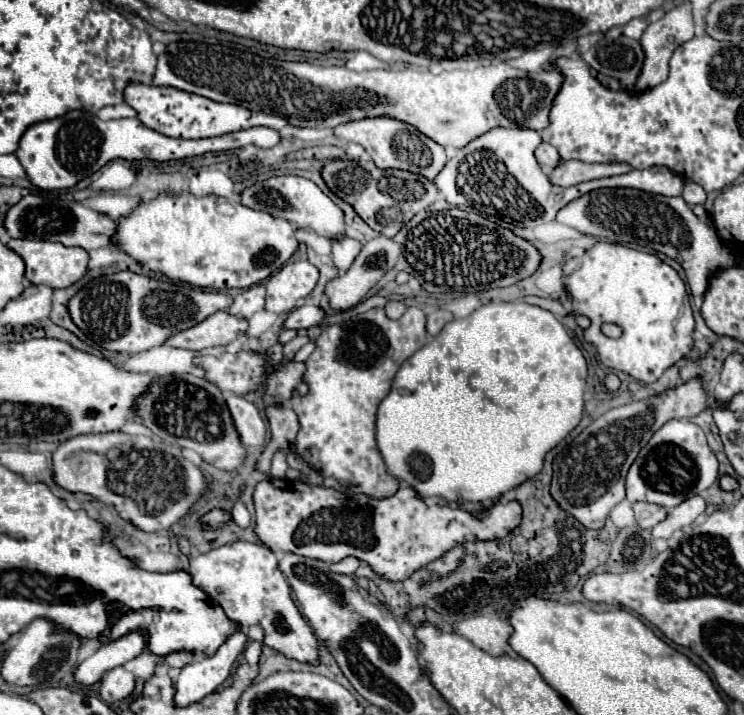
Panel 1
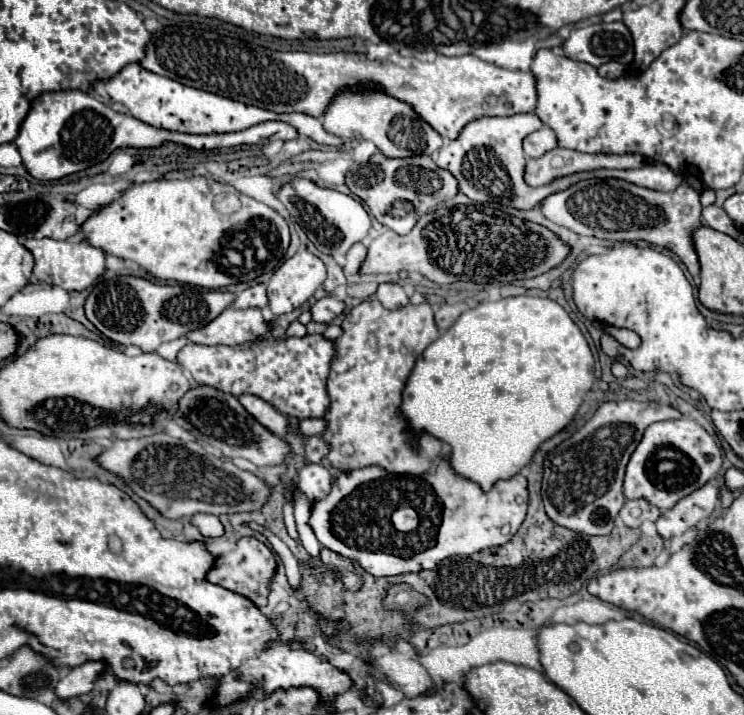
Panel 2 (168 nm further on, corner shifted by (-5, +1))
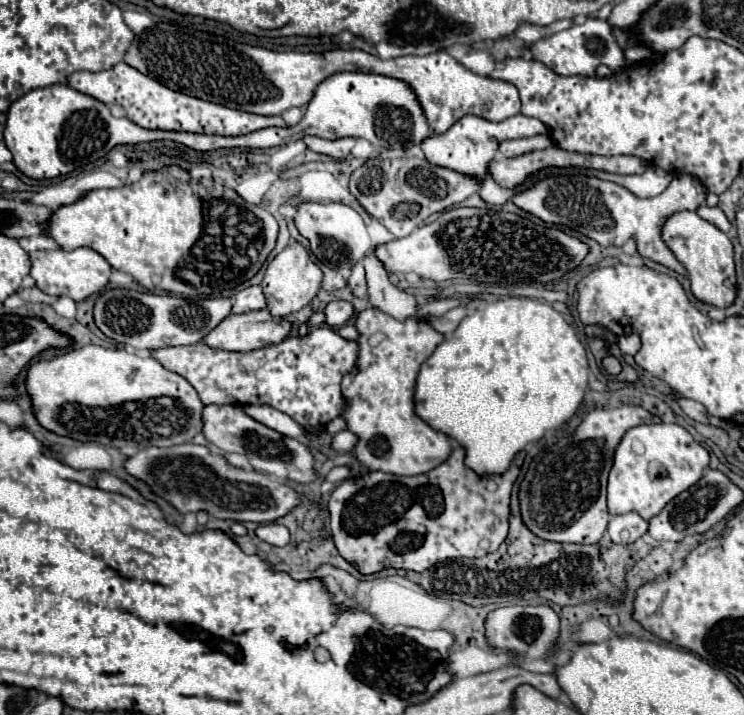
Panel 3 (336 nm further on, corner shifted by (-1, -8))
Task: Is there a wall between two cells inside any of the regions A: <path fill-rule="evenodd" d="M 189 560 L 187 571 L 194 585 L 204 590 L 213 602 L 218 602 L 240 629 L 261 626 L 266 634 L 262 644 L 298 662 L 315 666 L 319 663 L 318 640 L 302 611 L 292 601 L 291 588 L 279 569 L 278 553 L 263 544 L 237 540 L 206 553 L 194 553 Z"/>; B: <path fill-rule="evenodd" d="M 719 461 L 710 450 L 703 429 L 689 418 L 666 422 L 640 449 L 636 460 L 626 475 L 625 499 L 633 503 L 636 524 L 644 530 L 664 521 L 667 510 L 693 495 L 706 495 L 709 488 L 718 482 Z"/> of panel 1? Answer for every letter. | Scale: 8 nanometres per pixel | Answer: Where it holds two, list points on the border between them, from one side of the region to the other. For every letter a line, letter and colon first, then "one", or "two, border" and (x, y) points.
A: one
B: two, border (633, 504), (636, 501), (645, 501), (660, 504), (666, 510)

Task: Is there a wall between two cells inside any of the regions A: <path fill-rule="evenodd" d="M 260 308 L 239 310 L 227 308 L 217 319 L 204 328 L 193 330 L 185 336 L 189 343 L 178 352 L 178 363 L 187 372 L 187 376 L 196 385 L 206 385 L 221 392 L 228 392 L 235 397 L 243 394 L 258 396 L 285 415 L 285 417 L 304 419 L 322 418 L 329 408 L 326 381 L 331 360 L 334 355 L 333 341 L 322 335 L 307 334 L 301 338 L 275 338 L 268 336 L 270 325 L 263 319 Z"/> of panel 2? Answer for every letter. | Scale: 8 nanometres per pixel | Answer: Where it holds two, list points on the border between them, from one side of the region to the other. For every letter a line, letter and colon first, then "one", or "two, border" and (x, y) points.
A: two, border (267, 335), (237, 345), (189, 343)

